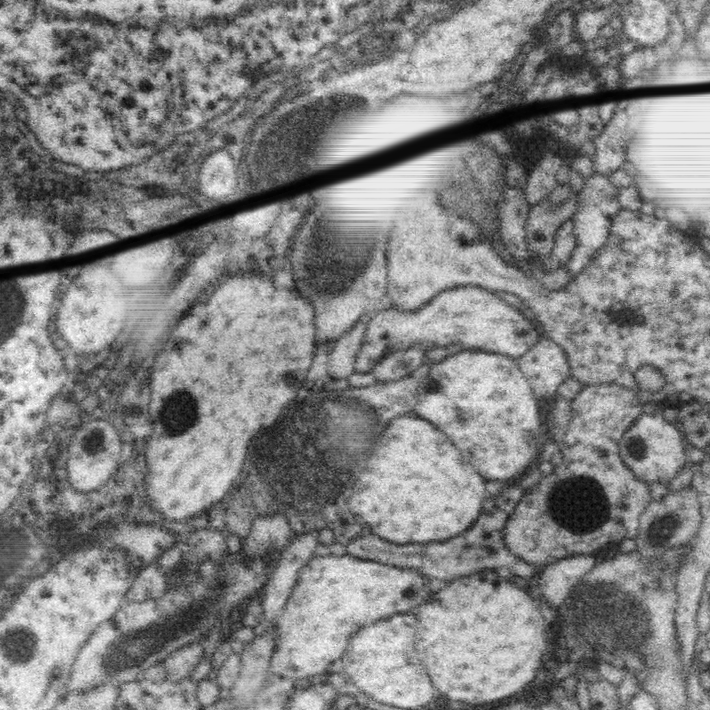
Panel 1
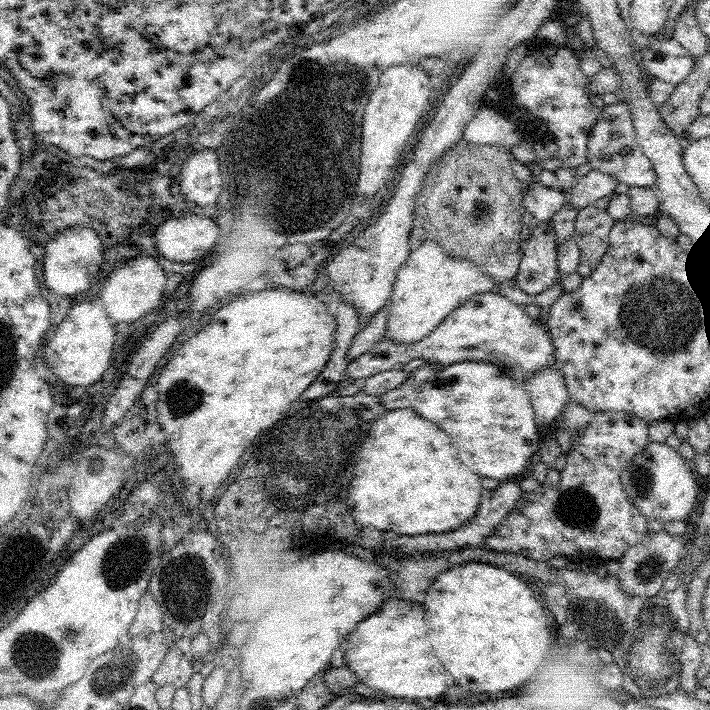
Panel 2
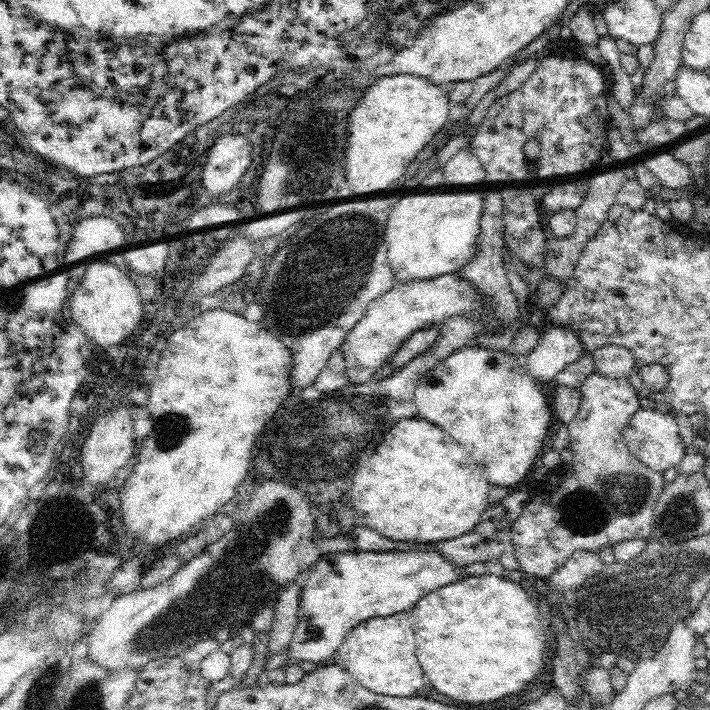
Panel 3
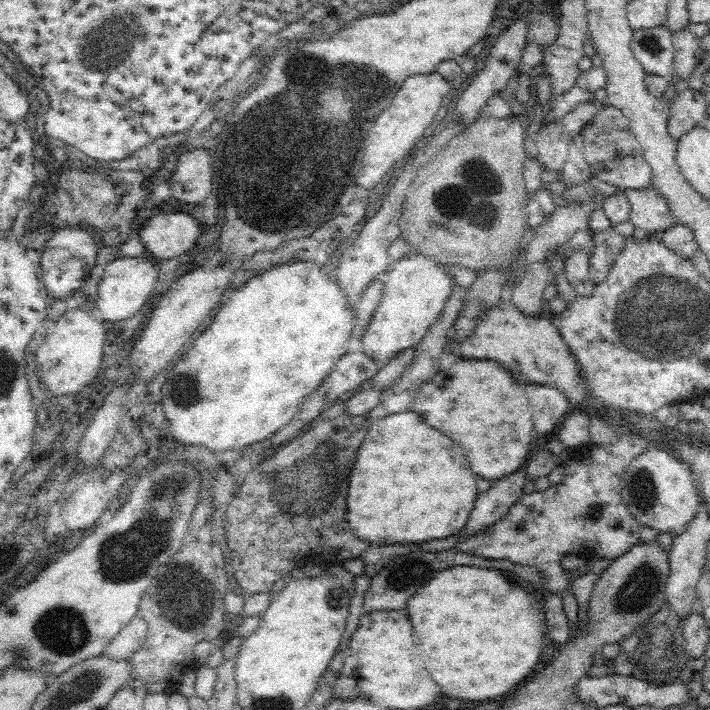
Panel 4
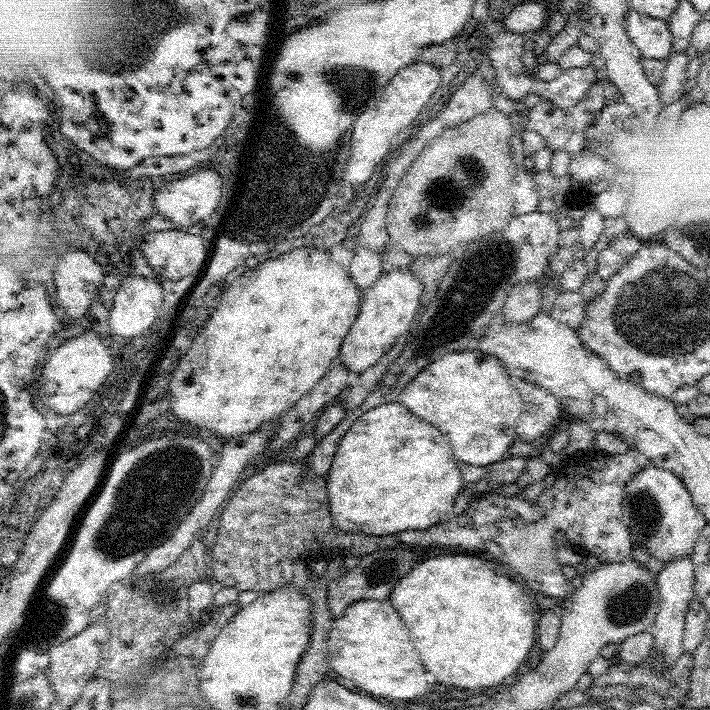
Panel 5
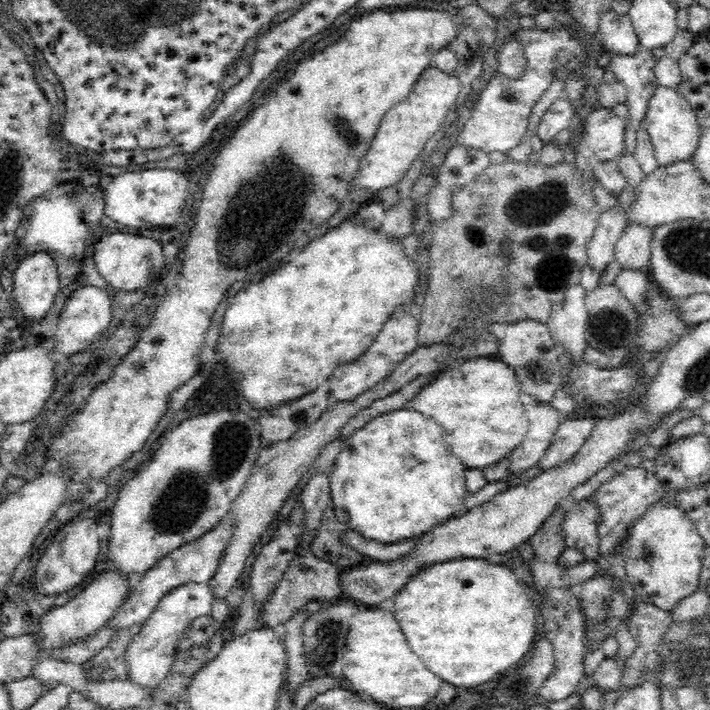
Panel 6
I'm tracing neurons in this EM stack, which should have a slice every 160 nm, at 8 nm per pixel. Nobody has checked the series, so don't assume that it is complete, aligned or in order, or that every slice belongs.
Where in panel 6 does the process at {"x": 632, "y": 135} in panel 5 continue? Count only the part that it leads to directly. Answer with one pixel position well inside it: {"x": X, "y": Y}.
{"x": 605, "y": 131}

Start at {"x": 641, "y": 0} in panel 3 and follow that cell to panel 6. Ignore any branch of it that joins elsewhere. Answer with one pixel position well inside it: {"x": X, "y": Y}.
{"x": 654, "y": 19}

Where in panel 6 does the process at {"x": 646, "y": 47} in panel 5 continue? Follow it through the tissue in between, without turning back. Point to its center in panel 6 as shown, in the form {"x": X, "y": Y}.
{"x": 617, "y": 33}

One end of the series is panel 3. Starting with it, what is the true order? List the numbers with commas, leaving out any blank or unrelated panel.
3, 1, 2, 4, 5, 6

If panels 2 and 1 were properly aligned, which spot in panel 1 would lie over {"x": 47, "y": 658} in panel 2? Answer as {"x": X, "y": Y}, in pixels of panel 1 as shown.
{"x": 30, "y": 648}

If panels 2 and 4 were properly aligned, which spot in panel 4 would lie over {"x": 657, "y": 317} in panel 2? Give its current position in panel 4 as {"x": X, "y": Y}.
{"x": 663, "y": 321}

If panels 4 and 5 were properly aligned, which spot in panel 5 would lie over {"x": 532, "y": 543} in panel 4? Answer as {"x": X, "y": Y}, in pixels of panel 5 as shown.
{"x": 525, "y": 537}

